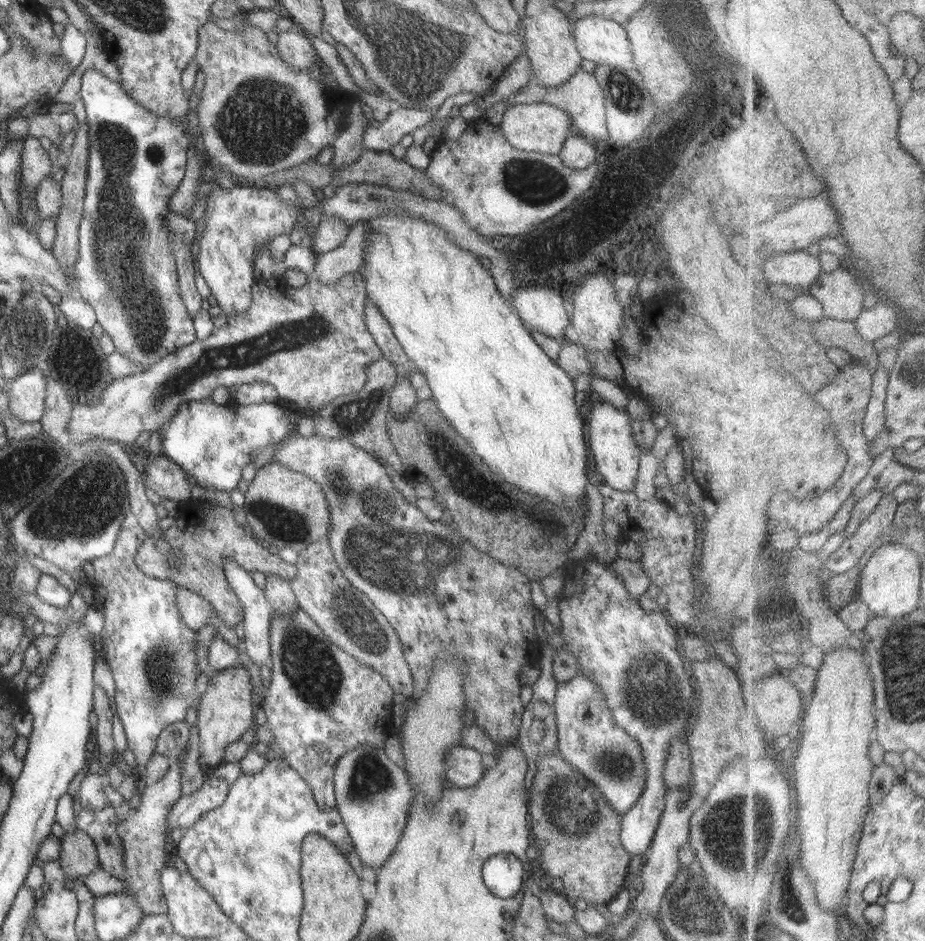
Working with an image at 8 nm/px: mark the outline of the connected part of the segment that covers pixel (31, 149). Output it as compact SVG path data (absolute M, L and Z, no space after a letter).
M36 137L23 138L21 154L20 188L34 194L45 176L52 173L52 163L48 152L40 145Z

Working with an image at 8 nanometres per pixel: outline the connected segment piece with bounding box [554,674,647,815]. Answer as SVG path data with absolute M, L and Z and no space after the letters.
M578 674L566 682L557 683L554 706L559 755L571 768L575 768L582 776L597 786L611 808L622 815L628 812L641 797L646 786L647 764L640 743L610 716L610 708L608 708L605 694L598 684L592 682L586 675Z

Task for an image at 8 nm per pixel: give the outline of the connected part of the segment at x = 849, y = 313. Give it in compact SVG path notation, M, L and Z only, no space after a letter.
M850 270L824 271L810 292L824 305L826 319L857 321L865 311L864 286Z

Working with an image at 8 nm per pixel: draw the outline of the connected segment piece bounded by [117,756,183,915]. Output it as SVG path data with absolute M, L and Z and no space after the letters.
M171 757L169 769L160 780L142 785L140 805L134 809L131 808L124 820L117 820L117 832L123 842L123 861L127 872L127 876L120 880L125 884L123 886L125 892L134 897L145 915L167 915L168 911L160 877L168 854L166 846L170 843L170 830L167 828L168 813L183 795L180 767L179 758Z

